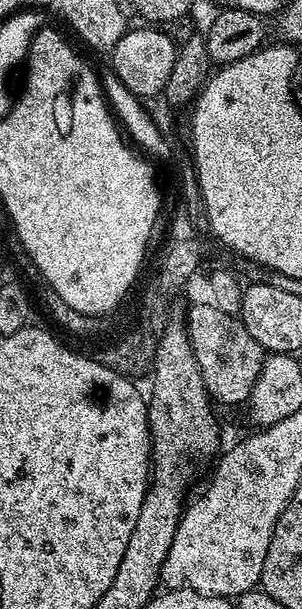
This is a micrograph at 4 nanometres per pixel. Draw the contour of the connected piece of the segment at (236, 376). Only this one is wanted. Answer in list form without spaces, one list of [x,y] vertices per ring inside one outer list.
[[[211,302],[194,305],[186,315],[186,323],[190,346],[194,350],[194,358],[198,358],[209,397],[217,405],[243,405],[263,368],[266,357],[264,347],[253,338],[250,330],[246,330],[240,319],[222,314],[222,310],[215,308]]]

